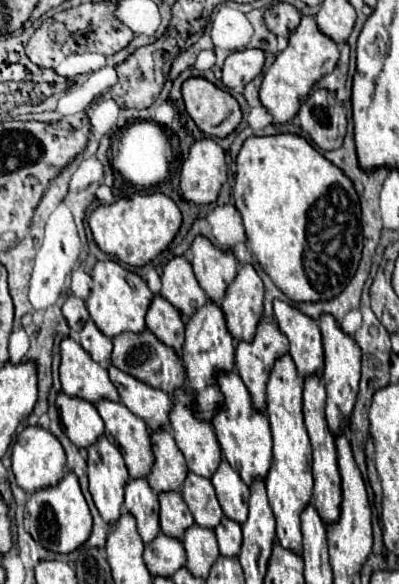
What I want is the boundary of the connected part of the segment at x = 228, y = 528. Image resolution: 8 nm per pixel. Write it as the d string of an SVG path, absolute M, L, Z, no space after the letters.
M223 516L219 526L215 528L219 550L223 556L237 556L241 550L241 524Z

